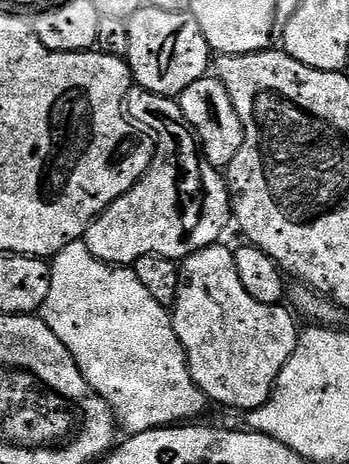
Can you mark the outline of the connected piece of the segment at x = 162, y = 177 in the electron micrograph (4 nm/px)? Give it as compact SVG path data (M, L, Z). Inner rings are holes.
M133 87L128 91L126 113L137 126L139 126L138 124L145 125L145 127L148 128L154 136L156 136L156 158L152 161L152 169L150 165L150 168L147 172L145 172L141 181L136 184L133 189L126 191L126 195L122 195L114 203L110 203L110 207L103 209L99 217L97 217L96 220L89 225L88 231L84 234L82 240L88 245L90 255L94 255L97 261L105 261L106 264L117 267L135 266L136 261L138 259L142 259L143 257L165 257L166 259L179 263L183 261L185 257L194 255L206 247L217 244L217 242L223 238L220 236L223 235L224 228L227 227L228 221L230 225L230 218L234 213L234 205L230 200L228 182L225 174L221 172L221 170L214 168L212 165L207 164L202 160L202 150L198 144L198 138L196 134L188 128L188 120L186 119L186 115L182 115L182 107L180 106L179 100L170 97L163 97L154 91L146 91L145 89L141 89L139 87Z

